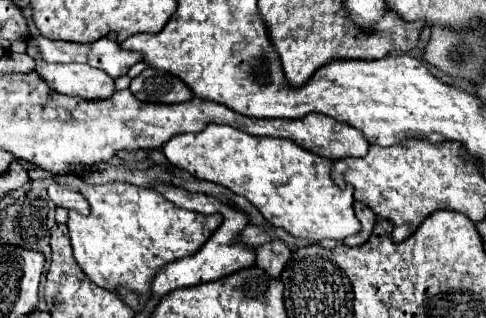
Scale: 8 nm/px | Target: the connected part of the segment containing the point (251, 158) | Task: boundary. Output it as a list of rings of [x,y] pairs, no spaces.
[[[210,124],[206,130],[198,134],[178,134],[170,142],[162,146],[164,156],[168,158],[170,164],[190,172],[198,180],[208,180],[220,186],[226,186],[238,196],[244,196],[254,204],[260,214],[274,226],[284,228],[296,238],[308,238],[308,240],[322,240],[322,238],[334,238],[342,240],[350,234],[356,234],[360,230],[360,222],[354,216],[352,208],[352,188],[338,188],[332,178],[332,160],[320,158],[318,154],[312,154],[292,140],[284,138],[260,138],[260,136],[250,136],[242,130],[236,130],[232,126],[222,126],[222,124]]]

